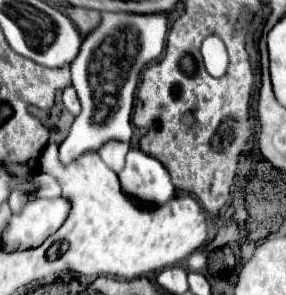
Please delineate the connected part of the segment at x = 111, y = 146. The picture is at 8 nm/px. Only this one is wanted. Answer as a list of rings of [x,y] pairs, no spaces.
[[[110,141],[110,143],[106,143],[98,153],[100,153],[100,157],[104,159],[104,163],[106,163],[112,171],[120,173],[120,171],[124,169],[124,157],[126,157],[126,153],[128,153],[128,143]]]

